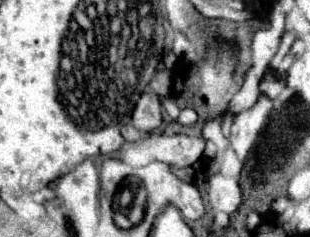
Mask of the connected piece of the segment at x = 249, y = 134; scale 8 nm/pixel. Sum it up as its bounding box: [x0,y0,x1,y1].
[230,92,272,162]

